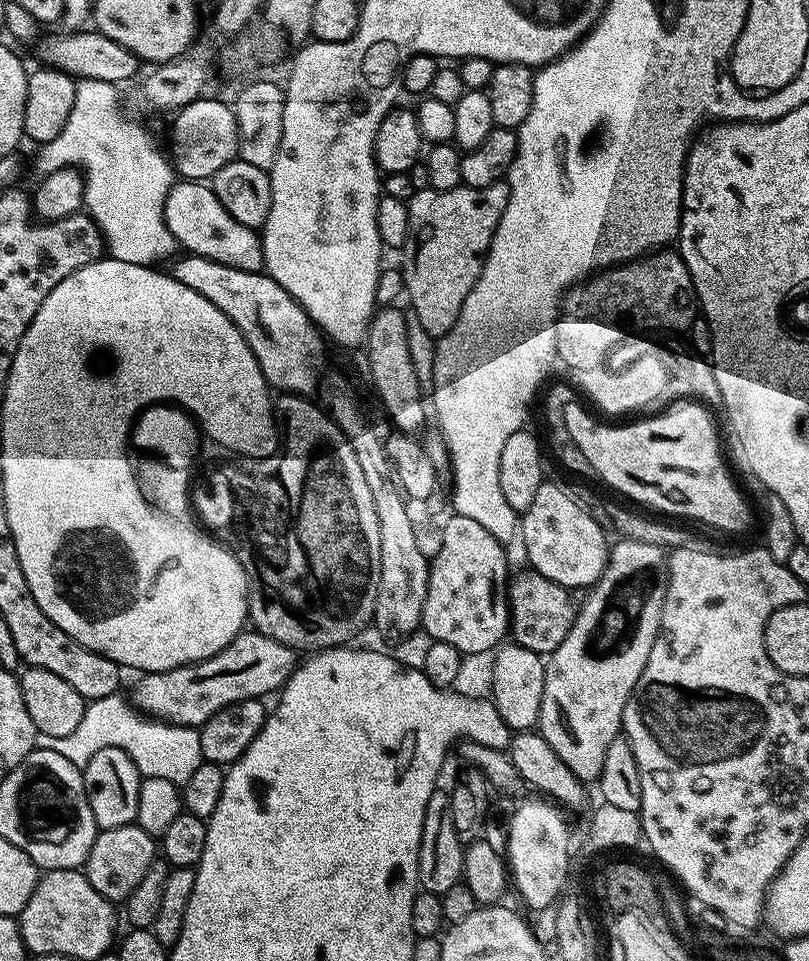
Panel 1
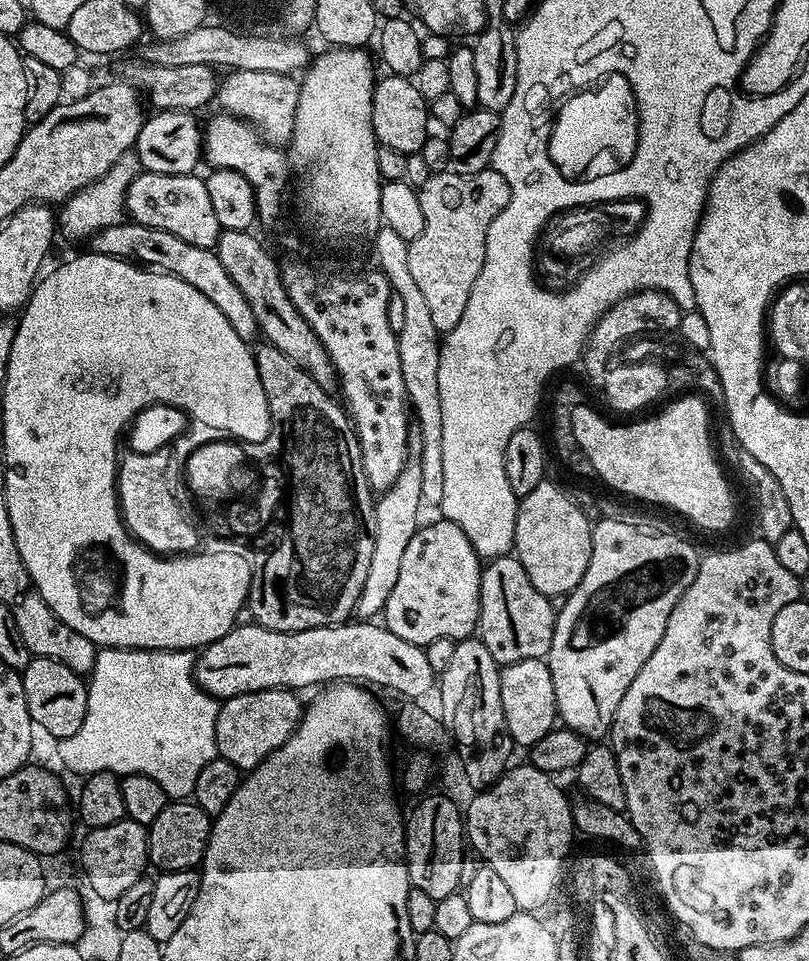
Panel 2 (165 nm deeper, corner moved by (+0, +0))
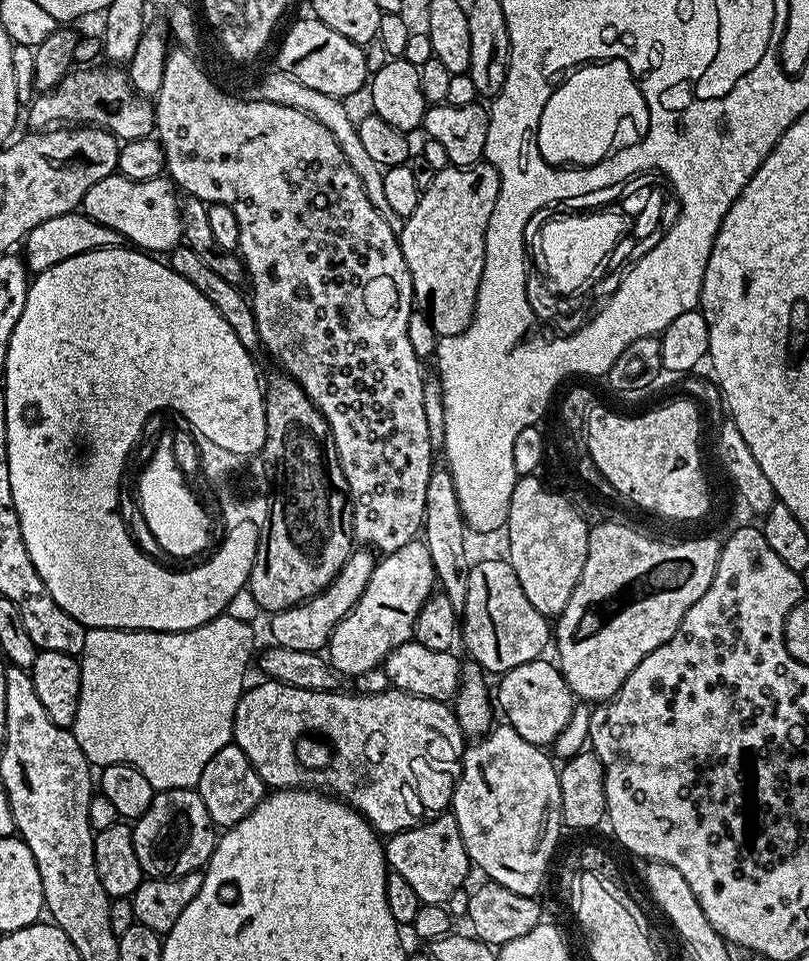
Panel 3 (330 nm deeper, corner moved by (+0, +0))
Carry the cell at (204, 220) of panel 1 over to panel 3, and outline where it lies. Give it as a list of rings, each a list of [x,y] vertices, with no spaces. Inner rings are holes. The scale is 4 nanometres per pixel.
[[[113,174],[102,178],[102,182],[94,182],[94,186],[86,190],[82,211],[84,215],[98,221],[102,226],[110,226],[110,230],[114,230],[129,245],[149,254],[167,254],[173,248],[181,247],[184,239],[184,227],[180,217],[181,203],[176,185],[163,175],[156,176],[152,180],[133,181],[121,174]]]

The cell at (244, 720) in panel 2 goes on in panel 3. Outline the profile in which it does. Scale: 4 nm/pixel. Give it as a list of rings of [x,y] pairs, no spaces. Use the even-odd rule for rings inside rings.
[[[264,678],[261,681],[261,684],[256,684],[253,688],[251,685],[241,696],[238,706],[234,710],[232,739],[240,747],[242,754],[246,754],[246,758],[250,758],[250,766],[254,766],[254,770],[258,770],[258,774],[269,789],[311,788],[334,794],[335,799],[351,804],[377,834],[391,834],[404,832],[408,828],[417,828],[425,820],[449,811],[452,803],[452,792],[456,788],[464,759],[466,737],[460,729],[458,718],[453,709],[445,701],[422,698],[418,694],[410,694],[404,692],[401,688],[391,686],[385,687],[385,692],[372,692],[369,696],[351,696],[350,693],[344,692],[345,690],[315,692],[314,690],[302,690],[298,686],[283,684],[277,680]]]

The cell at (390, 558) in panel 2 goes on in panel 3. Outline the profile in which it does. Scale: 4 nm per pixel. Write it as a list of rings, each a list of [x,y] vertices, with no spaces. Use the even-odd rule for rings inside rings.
[[[360,546],[351,552],[342,570],[317,596],[311,596],[301,604],[290,606],[281,612],[271,613],[274,638],[277,645],[286,650],[306,650],[307,652],[320,652],[327,649],[328,639],[332,631],[350,614],[350,610],[362,598],[370,576],[374,574],[378,560],[367,547]]]

